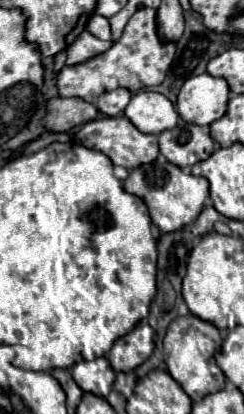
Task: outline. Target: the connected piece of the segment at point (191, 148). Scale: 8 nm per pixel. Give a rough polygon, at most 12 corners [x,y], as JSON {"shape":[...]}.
{"shape":[[179,122],[159,134],[159,150],[187,168],[209,158],[205,128]]}

